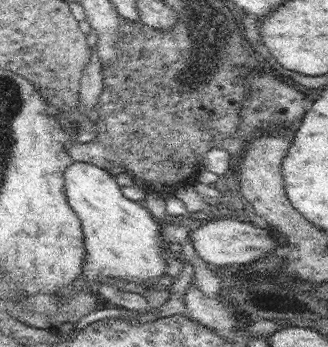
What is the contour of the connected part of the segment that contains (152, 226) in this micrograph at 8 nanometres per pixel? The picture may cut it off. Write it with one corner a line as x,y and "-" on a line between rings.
75,161
66,168
64,174
64,194
68,204
80,219
84,234
86,258
83,274
87,279
97,280
99,276
122,278
132,284
146,284
146,301
155,309
160,309
169,300
169,289
152,287
166,274
169,255
176,250
165,249
162,243
162,225
150,213
144,203
126,198
120,184
108,168
91,163

